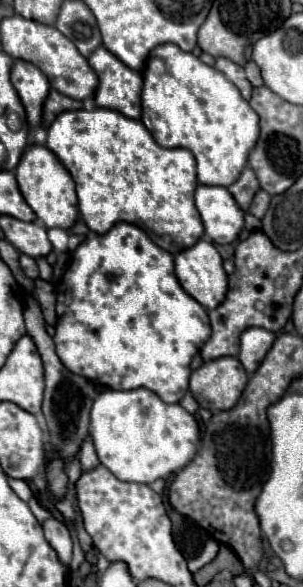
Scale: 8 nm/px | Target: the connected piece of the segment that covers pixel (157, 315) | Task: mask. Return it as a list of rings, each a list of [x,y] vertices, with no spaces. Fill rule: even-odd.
[[[118,222],[110,232],[102,234],[102,236],[94,236],[90,240],[84,240],[72,254],[70,266],[58,286],[58,322],[56,322],[56,334],[54,334],[54,342],[58,348],[58,356],[62,360],[62,364],[66,364],[66,368],[74,374],[86,376],[92,382],[104,384],[112,390],[134,390],[134,388],[148,388],[154,394],[158,394],[164,402],[174,404],[180,402],[180,398],[184,396],[184,392],[188,390],[188,378],[190,378],[190,360],[194,354],[200,352],[202,344],[208,340],[210,336],[210,322],[206,318],[206,310],[190,296],[182,290],[182,286],[178,284],[178,278],[174,276],[174,258],[172,254],[168,254],[166,250],[158,248],[142,228],[134,226],[134,224],[126,224],[126,222]]]

